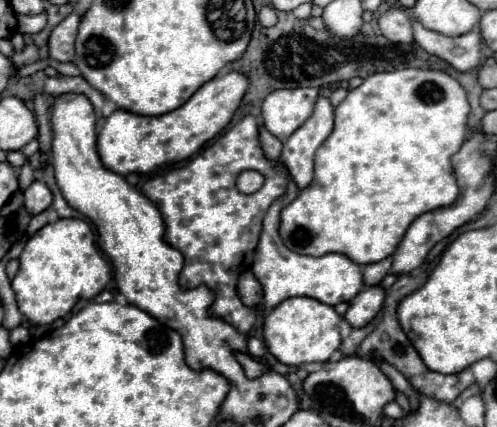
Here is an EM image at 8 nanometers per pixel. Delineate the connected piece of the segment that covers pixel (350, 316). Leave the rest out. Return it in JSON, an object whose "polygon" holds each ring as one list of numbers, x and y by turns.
{"polygon":[[370,286,370,288,358,292,348,302,348,310,346,310,344,318,352,328,362,328,380,312,382,302,384,302,384,288]]}

